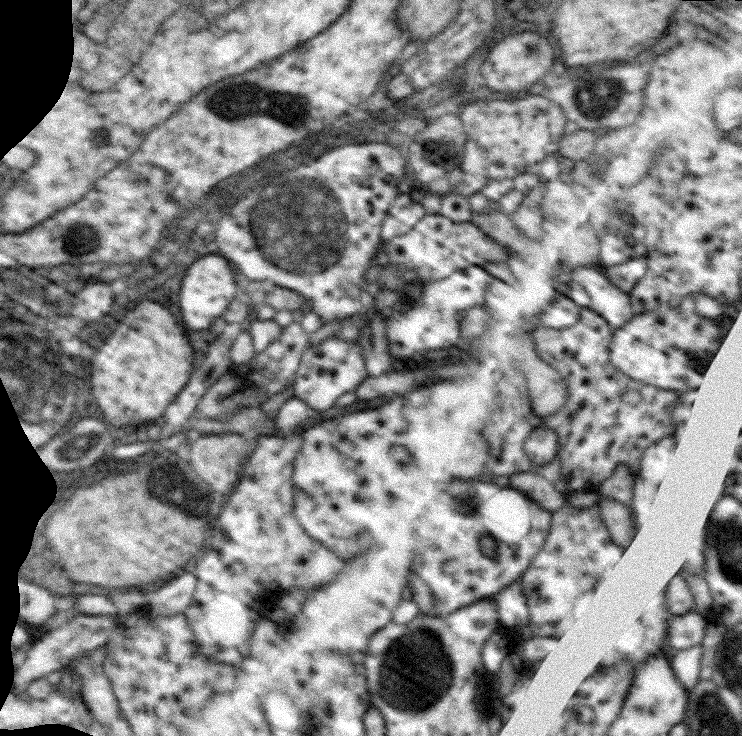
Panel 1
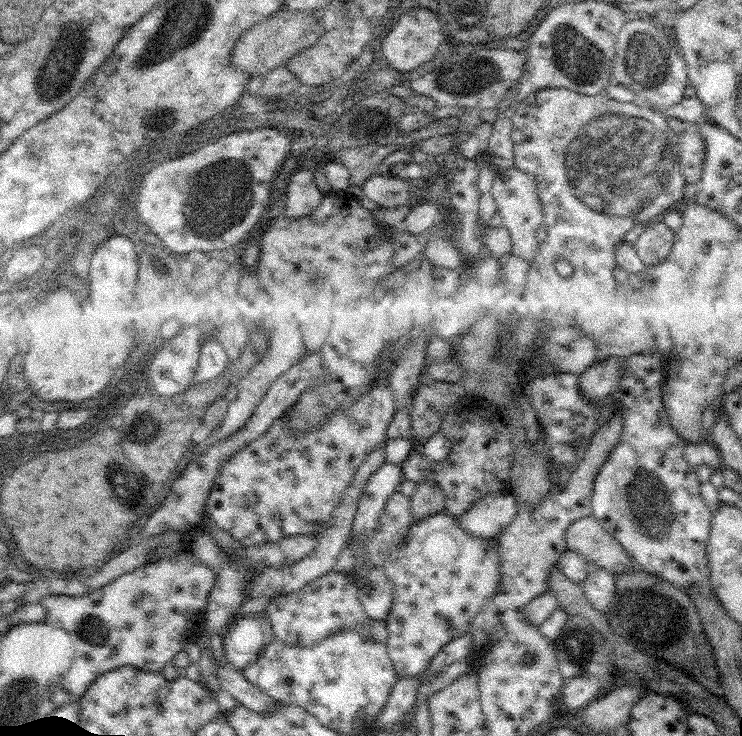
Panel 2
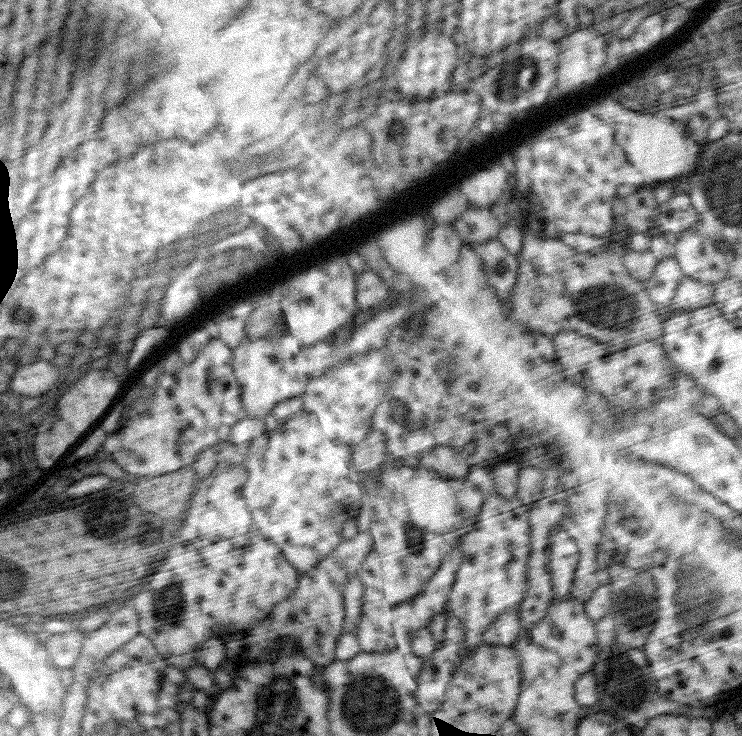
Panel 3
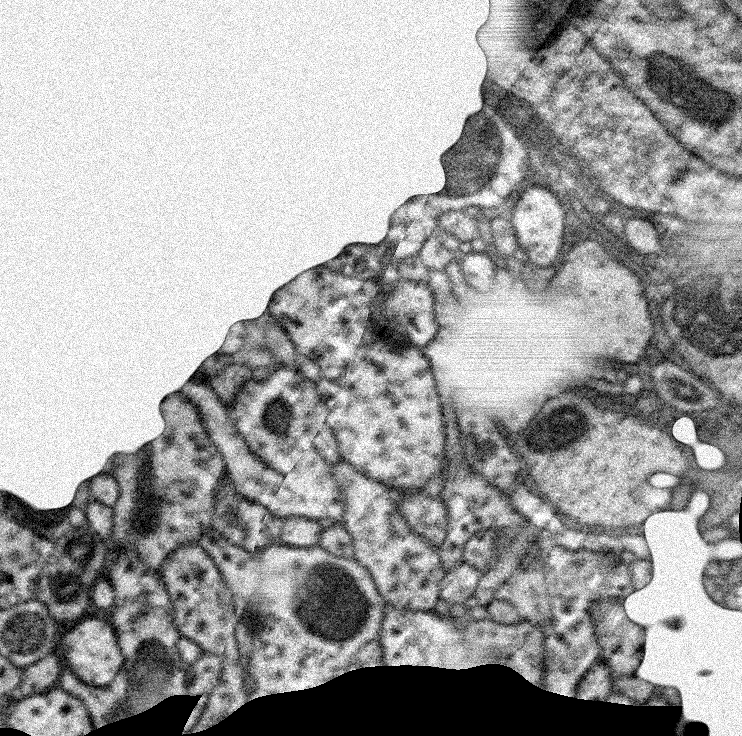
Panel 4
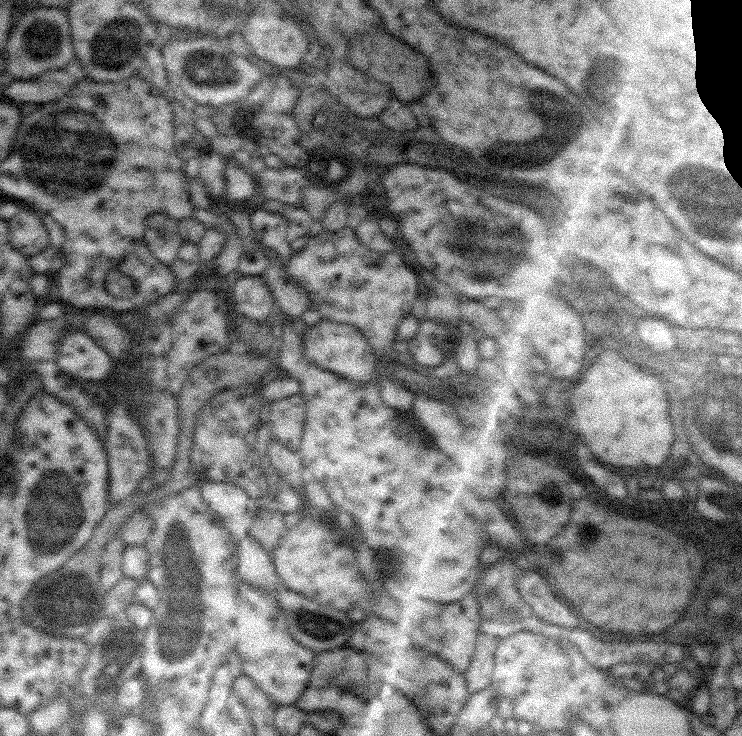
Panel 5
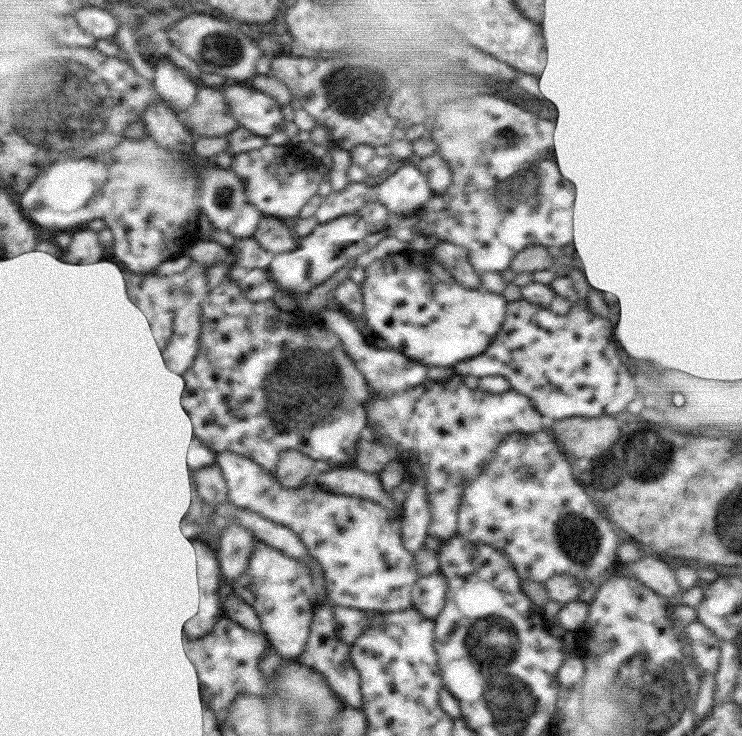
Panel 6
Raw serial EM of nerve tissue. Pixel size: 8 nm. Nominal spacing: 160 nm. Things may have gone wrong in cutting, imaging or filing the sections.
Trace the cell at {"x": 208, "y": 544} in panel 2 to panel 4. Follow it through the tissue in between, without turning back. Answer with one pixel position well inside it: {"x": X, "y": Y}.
{"x": 424, "y": 515}

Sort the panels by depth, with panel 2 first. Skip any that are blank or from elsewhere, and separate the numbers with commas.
2, 5, 4, 1, 3, 6

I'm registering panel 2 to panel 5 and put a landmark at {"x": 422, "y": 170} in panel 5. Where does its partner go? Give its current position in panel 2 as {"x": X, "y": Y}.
{"x": 259, "y": 129}

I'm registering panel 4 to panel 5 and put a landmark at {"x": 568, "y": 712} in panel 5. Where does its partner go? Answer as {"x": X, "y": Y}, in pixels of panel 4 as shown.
{"x": 536, "y": 606}

